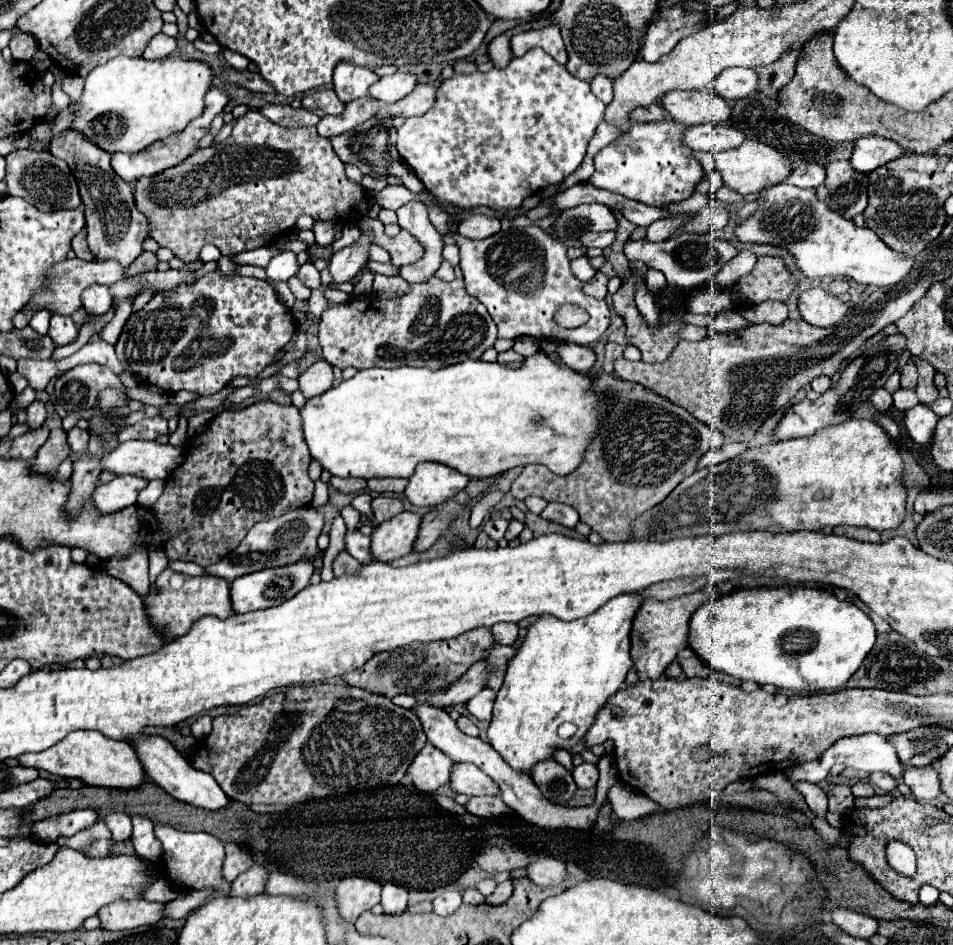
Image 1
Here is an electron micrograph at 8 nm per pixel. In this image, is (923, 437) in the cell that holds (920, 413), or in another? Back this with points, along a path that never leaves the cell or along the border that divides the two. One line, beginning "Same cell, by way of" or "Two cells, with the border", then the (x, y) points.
Same cell, by way of (912, 429)

